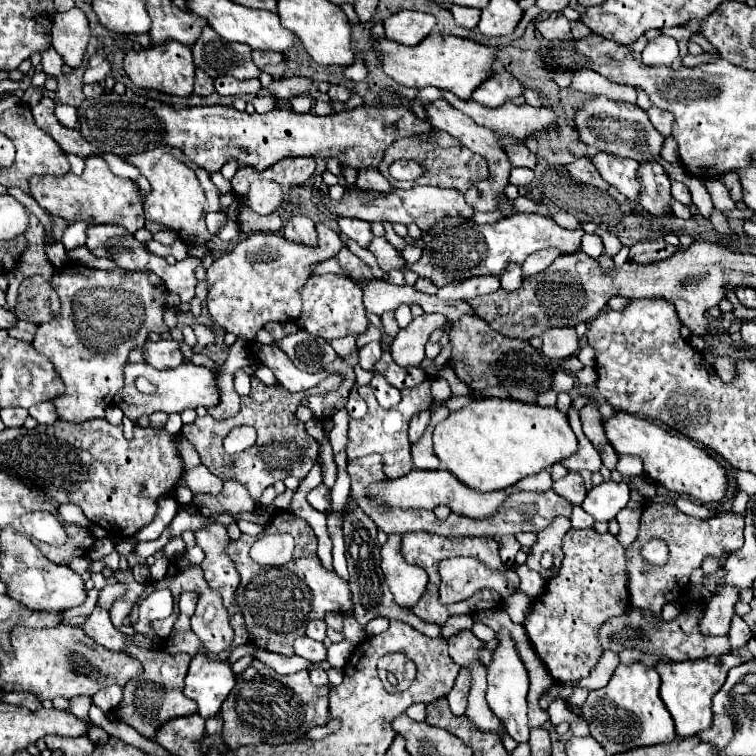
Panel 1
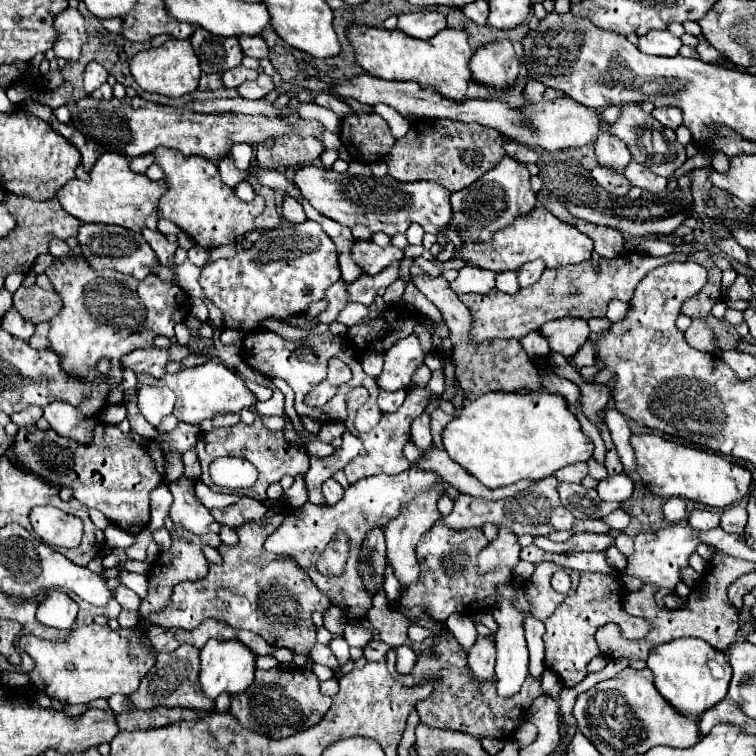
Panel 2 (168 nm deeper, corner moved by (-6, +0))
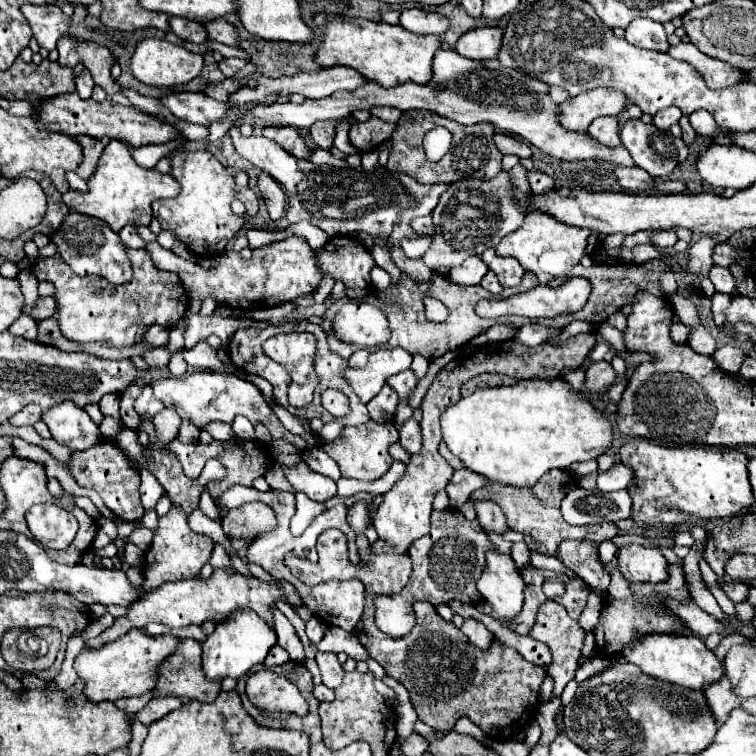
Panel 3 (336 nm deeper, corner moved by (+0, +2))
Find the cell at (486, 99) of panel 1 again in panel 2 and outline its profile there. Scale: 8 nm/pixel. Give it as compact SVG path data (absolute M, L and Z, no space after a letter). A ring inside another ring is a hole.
M493 41L475 49L471 73L479 83L485 83L495 91L507 89L519 75L519 61L511 41Z

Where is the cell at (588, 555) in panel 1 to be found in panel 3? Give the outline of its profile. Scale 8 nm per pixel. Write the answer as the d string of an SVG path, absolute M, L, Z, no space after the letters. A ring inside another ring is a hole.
M545 601L541 607L539 607L539 613L537 613L537 621L533 625L533 629L529 631L529 637L545 643L553 655L553 661L551 665L547 667L547 673L553 677L555 681L555 689L553 689L553 695L561 695L565 685L575 677L575 671L579 667L579 657L581 656L581 649L584 645L586 637L585 629L581 629L579 621L571 619L567 609L555 601Z

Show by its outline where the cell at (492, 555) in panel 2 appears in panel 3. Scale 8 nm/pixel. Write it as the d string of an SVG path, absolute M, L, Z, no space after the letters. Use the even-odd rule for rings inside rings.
M483 501L483 503L477 503L475 505L475 511L477 511L477 519L479 519L479 525L485 529L485 531L493 531L497 535L505 535L507 533L507 517L503 515L503 511L499 509L497 503L493 501Z

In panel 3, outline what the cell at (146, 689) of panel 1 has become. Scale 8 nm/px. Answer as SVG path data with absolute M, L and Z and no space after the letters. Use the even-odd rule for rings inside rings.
M183 639L179 641L177 649L173 655L161 661L157 667L157 683L153 689L153 695L157 697L179 697L185 701L201 701L201 703L211 703L217 699L221 691L221 681L209 681L205 673L201 673L201 645L193 639Z

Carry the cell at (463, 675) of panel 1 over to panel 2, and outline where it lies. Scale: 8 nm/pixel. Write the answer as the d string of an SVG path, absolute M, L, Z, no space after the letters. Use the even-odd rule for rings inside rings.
M477 635L475 645L469 649L469 667L479 681L495 679L495 637Z

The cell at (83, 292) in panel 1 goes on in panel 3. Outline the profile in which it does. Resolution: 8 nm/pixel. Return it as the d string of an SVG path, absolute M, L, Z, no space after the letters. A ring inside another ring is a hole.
M129 249L129 259L133 261L135 273L133 279L123 285L111 285L103 277L79 277L61 255L43 257L33 265L33 273L39 281L51 281L55 285L57 323L67 339L77 343L101 341L109 347L125 349L133 345L139 329L155 323L169 329L185 315L189 297L177 273L157 269L145 249Z

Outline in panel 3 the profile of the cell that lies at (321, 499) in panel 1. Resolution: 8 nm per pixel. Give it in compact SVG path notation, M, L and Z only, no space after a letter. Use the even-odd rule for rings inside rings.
M305 463L297 465L297 469L285 469L283 467L283 471L285 471L289 483L293 485L293 489L301 489L313 501L323 503L323 501L331 499L333 495L337 495L335 481L325 477L325 475L319 475L319 473L311 471Z

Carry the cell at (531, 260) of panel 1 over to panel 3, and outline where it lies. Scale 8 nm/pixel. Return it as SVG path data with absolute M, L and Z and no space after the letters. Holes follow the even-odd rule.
M487 249L481 255L481 261L489 265L489 269L499 277L503 287L517 287L525 275L525 269L515 257L499 257L495 249Z

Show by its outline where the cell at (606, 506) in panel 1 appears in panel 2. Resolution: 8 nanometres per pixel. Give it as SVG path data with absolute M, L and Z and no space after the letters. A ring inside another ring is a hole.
M619 473L619 475L613 475L613 477L607 477L603 481L599 481L597 485L597 493L603 501L627 501L633 493L633 479L625 473Z

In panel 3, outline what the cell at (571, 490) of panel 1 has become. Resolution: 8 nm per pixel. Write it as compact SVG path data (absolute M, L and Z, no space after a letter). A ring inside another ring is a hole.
M581 487L571 489L561 503L563 519L571 525L591 525L603 521L619 521L631 517L629 491L601 493L597 489L587 491Z

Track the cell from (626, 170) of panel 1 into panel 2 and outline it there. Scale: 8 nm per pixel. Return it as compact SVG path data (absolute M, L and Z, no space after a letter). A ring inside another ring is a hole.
M601 131L597 137L595 155L601 165L611 167L619 173L631 161L631 153L627 151L627 145L621 139L615 139L615 135L607 135L607 131Z

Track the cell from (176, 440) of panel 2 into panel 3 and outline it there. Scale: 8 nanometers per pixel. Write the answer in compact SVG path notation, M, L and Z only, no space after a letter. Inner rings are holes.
M163 409L161 413L157 413L157 417L153 417L153 425L155 425L155 433L157 433L157 437L155 437L157 443L169 443L179 433L181 417L173 409Z

